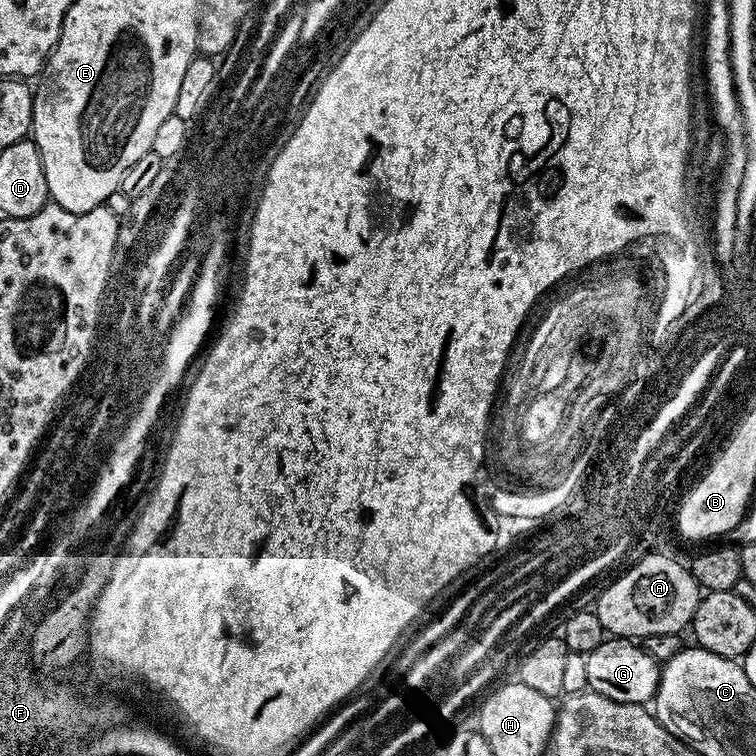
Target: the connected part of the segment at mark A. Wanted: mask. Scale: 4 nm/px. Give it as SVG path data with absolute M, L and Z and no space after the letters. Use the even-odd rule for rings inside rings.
M647 554L632 564L629 572L624 572L596 600L594 611L600 617L605 633L616 638L647 638L658 634L683 633L691 625L696 607L700 605L702 589L692 577L691 571L668 556Z

